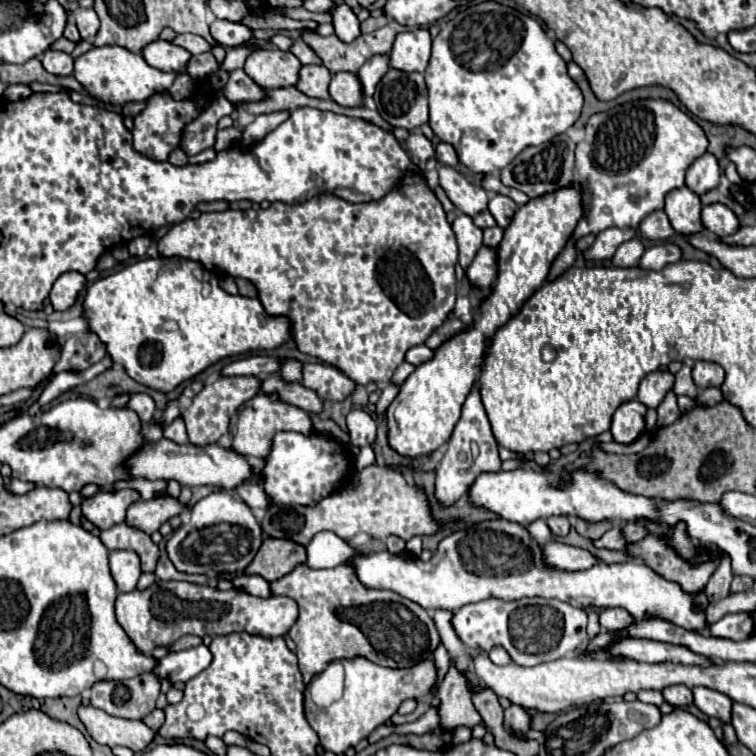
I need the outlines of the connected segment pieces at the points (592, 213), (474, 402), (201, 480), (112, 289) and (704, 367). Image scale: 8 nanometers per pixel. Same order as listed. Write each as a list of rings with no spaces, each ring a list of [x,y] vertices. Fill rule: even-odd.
[[[642,99],[592,115],[586,123],[586,135],[576,147],[574,171],[574,181],[586,195],[586,209],[570,243],[550,267],[548,281],[554,281],[574,265],[576,239],[608,227],[638,229],[646,215],[664,209],[666,193],[684,187],[686,169],[706,153],[706,147],[708,139],[702,127],[668,101]]]
[[[472,389],[470,395],[466,397],[466,403],[462,405],[462,417],[456,423],[454,433],[446,445],[448,445],[446,453],[436,469],[436,497],[438,497],[440,505],[444,505],[444,507],[448,507],[456,499],[460,499],[460,495],[464,495],[470,489],[470,485],[474,483],[474,477],[478,477],[478,473],[496,473],[496,471],[500,471],[500,465],[502,465],[500,455],[498,455],[498,443],[492,435],[490,421],[486,417],[478,389]],[[472,445],[476,445],[476,457],[472,453]]]
[[[162,437],[156,443],[144,445],[134,457],[128,461],[130,473],[134,477],[146,477],[146,479],[176,479],[186,487],[200,487],[200,485],[216,485],[222,489],[232,491],[238,483],[248,479],[252,475],[252,467],[232,449],[224,449],[220,445],[176,445],[174,441]]]
[[[148,257],[98,279],[86,289],[82,317],[88,321],[88,329],[106,345],[112,363],[122,365],[136,383],[160,393],[176,389],[182,381],[196,377],[224,357],[258,349],[272,351],[290,339],[290,321],[286,317],[266,315],[258,299],[226,293],[212,271],[180,257]]]
[[[696,361],[696,365],[692,367],[692,379],[694,379],[698,389],[720,387],[722,381],[724,381],[724,369],[720,365],[716,365],[716,363]]]

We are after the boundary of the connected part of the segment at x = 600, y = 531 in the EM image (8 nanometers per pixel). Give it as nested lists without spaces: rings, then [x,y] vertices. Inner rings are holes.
[[[572,517],[572,527],[586,539],[598,539],[602,537],[608,529],[612,529],[612,521],[600,521],[600,523],[588,523],[588,521],[582,521],[580,517]]]

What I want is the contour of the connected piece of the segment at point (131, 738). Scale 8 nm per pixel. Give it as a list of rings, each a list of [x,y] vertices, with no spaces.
[[[92,705],[80,707],[78,715],[80,715],[82,723],[86,725],[88,733],[100,745],[108,745],[108,747],[124,745],[124,747],[132,749],[134,753],[140,753],[154,739],[154,731],[150,727],[146,727],[142,721],[112,717],[106,711],[96,709]]]

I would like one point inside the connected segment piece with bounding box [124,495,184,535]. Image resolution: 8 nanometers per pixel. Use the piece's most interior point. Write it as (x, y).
(147, 515)

